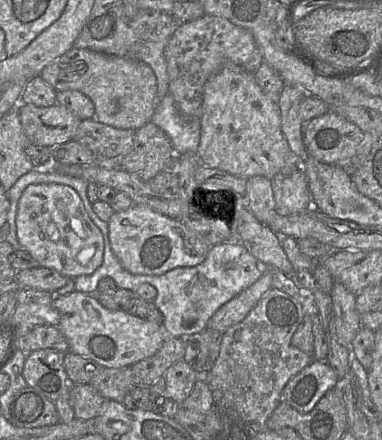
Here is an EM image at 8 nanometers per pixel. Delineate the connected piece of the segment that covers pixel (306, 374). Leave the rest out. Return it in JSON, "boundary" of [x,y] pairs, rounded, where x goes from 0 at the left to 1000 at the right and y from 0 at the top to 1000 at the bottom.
{"boundary":[[[853,820],[817,823],[764,857],[741,882],[733,911],[785,939],[812,936],[832,911],[885,873],[885,855]]]}

